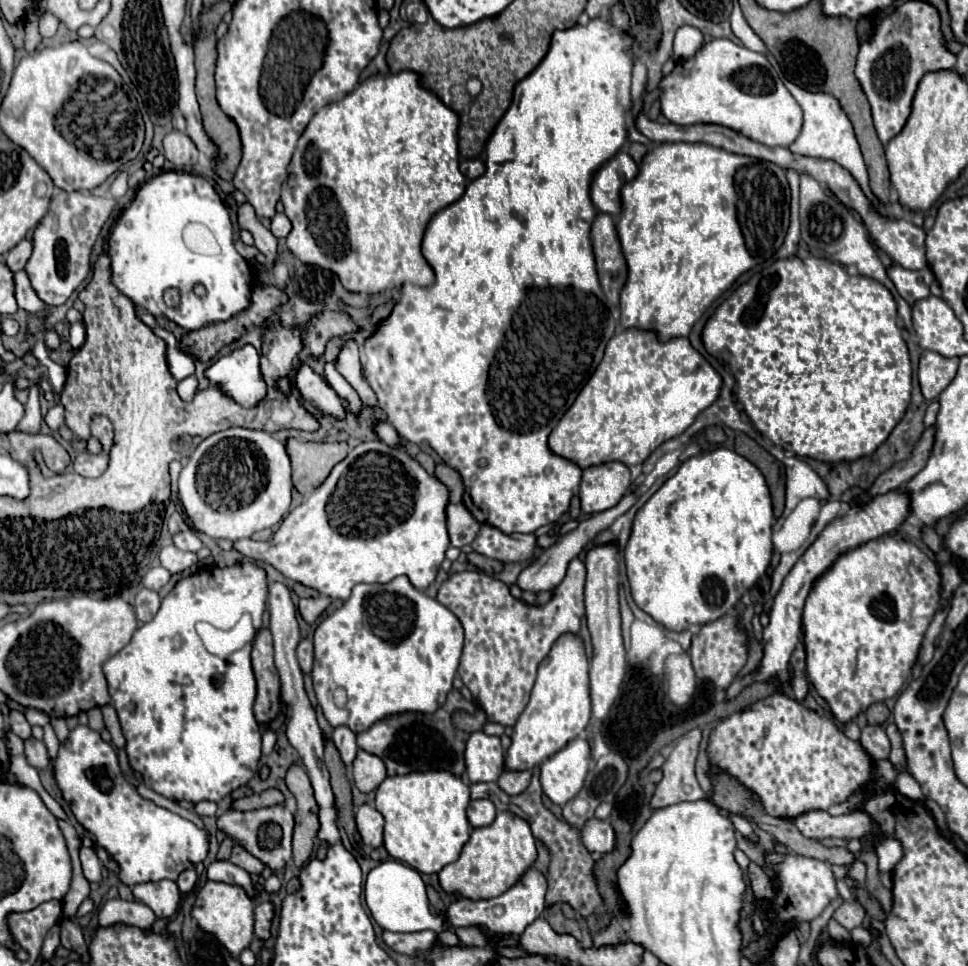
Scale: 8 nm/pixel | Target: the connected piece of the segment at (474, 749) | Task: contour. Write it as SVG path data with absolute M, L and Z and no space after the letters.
M483 730L469 736L465 746L465 772L471 782L497 782L503 764L505 754L499 736L489 736Z

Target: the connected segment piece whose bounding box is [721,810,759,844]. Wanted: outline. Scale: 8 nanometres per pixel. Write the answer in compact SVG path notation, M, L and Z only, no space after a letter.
M721 810L721 812L733 820L733 824L735 824L737 832L741 832L741 834L743 834L743 838L745 838L747 842L753 842L753 844L757 844L757 842L759 842L757 834L753 832L753 826L751 826L751 822L749 822L747 818L743 818L743 816L735 816L735 814L729 814L727 810Z

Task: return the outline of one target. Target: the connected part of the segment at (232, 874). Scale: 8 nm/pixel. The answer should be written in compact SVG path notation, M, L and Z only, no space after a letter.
M215 860L213 864L209 864L209 868L207 868L207 876L209 876L209 880L215 880L215 882L239 884L239 886L243 886L243 888L247 890L249 896L255 894L249 874L247 874L243 868L231 864L229 860Z

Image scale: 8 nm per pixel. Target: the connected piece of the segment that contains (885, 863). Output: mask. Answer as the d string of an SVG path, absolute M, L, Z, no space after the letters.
M881 838L875 852L877 852L877 858L879 858L879 872L881 874L891 872L903 856L903 850L899 848L899 842L891 840L891 838Z

